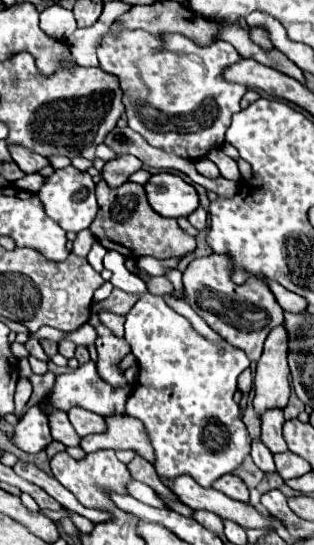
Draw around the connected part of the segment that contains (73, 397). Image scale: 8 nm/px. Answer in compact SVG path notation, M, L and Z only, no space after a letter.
M95 362L79 366L75 372L57 376L55 388L51 392L51 406L59 410L69 410L71 406L87 408L95 414L109 416L115 412L125 412L125 400L131 394L131 384L127 388L111 390L95 370Z

